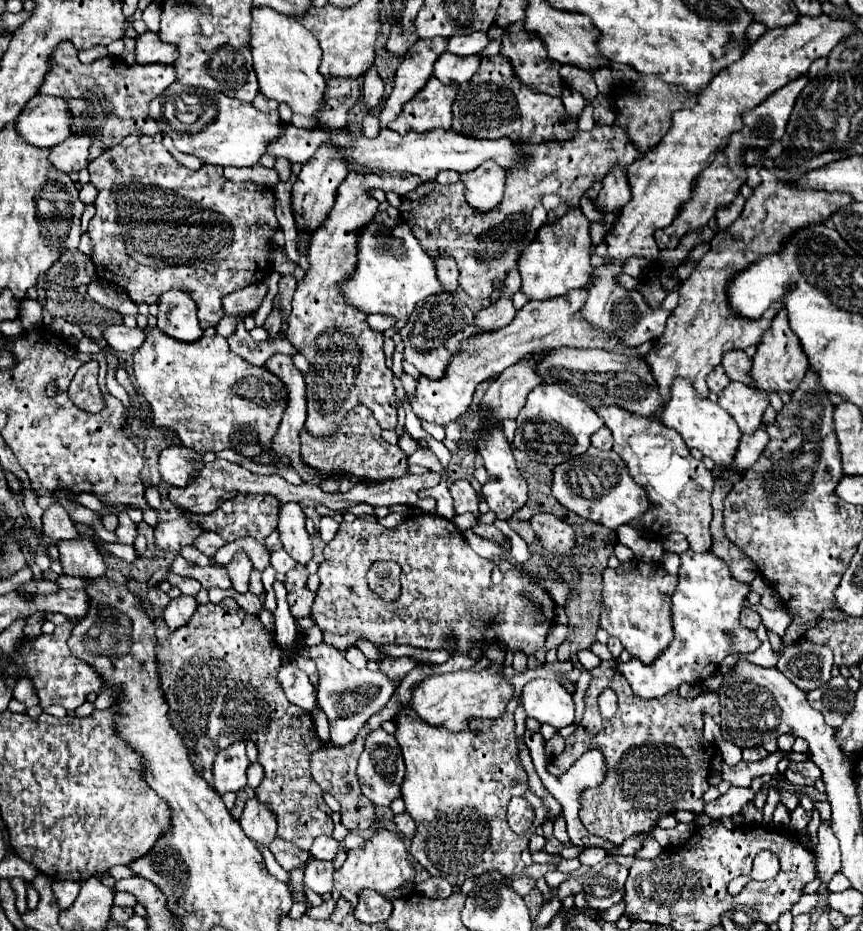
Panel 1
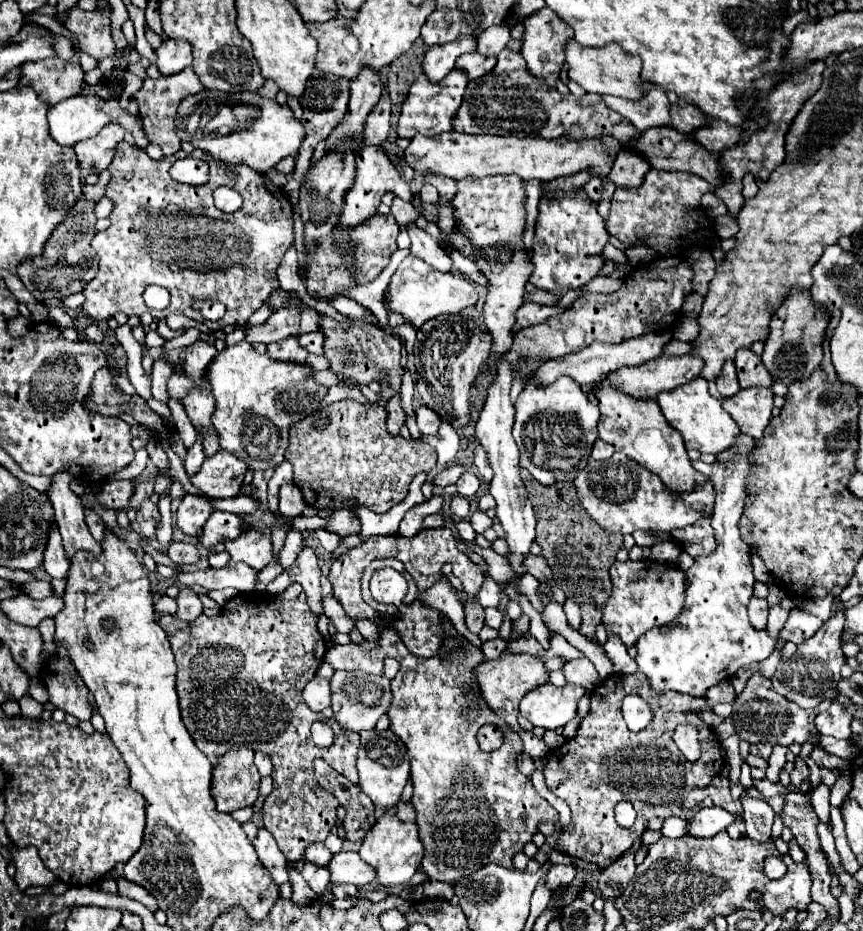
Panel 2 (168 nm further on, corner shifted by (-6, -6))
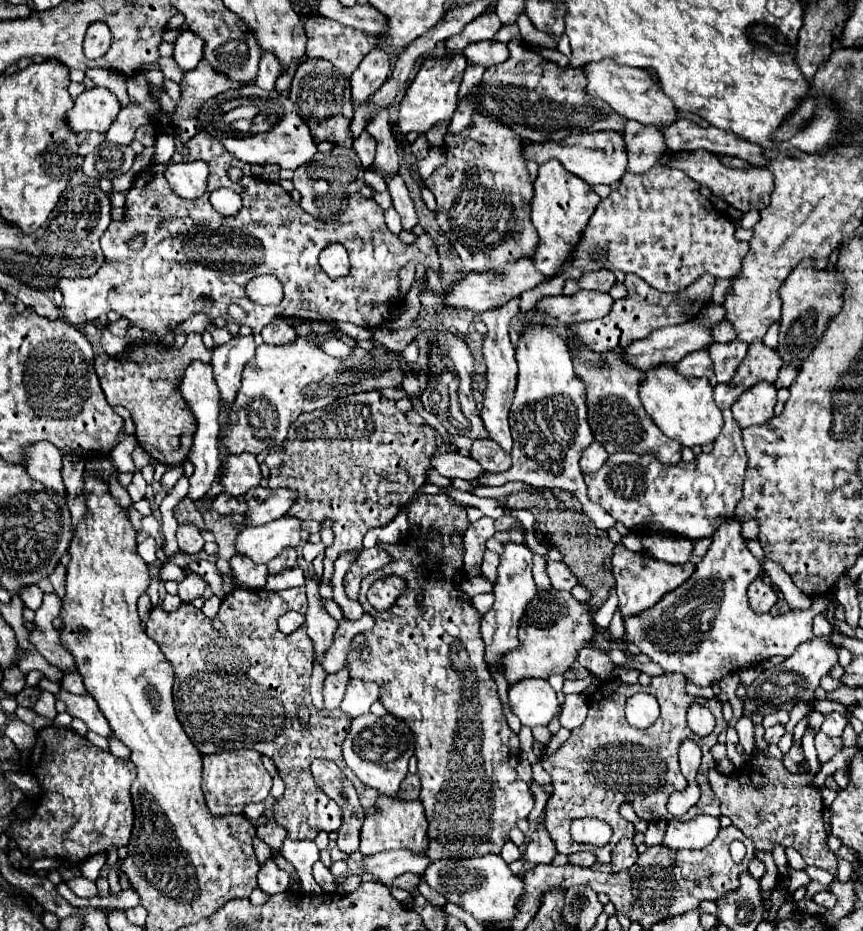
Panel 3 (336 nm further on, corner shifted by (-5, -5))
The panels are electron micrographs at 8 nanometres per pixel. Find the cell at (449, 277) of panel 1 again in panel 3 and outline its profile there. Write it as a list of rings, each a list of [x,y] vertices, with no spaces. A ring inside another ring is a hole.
[[[391,177],[391,179],[385,179],[387,183],[387,189],[393,197],[393,207],[397,209],[397,213],[401,215],[401,223],[403,223],[403,231],[411,231],[413,225],[417,225],[417,213],[415,213],[415,207],[413,207],[413,201],[409,197],[409,191],[403,183],[401,177]]]

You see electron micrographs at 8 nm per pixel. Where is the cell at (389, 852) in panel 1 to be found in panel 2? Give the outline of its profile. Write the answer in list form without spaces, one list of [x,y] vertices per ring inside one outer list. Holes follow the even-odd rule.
[[[382,814],[376,820],[376,824],[366,832],[358,854],[362,856],[364,862],[376,868],[376,880],[380,882],[380,886],[392,888],[392,886],[402,886],[410,882],[410,878],[416,874],[424,858],[424,846],[418,836],[416,822],[402,822],[398,816]]]

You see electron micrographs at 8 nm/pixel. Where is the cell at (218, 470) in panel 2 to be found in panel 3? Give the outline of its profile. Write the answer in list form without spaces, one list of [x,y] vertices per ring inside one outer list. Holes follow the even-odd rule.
[[[249,453],[227,455],[223,461],[219,483],[229,495],[245,495],[251,487],[257,487],[261,483],[261,467],[257,459]]]

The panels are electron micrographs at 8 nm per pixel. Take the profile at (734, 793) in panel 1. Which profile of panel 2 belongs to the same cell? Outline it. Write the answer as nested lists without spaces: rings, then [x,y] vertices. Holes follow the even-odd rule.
[[[718,806],[712,808],[700,808],[692,820],[688,820],[688,836],[692,838],[712,838],[720,830],[726,830],[736,818],[730,812],[724,812]]]

